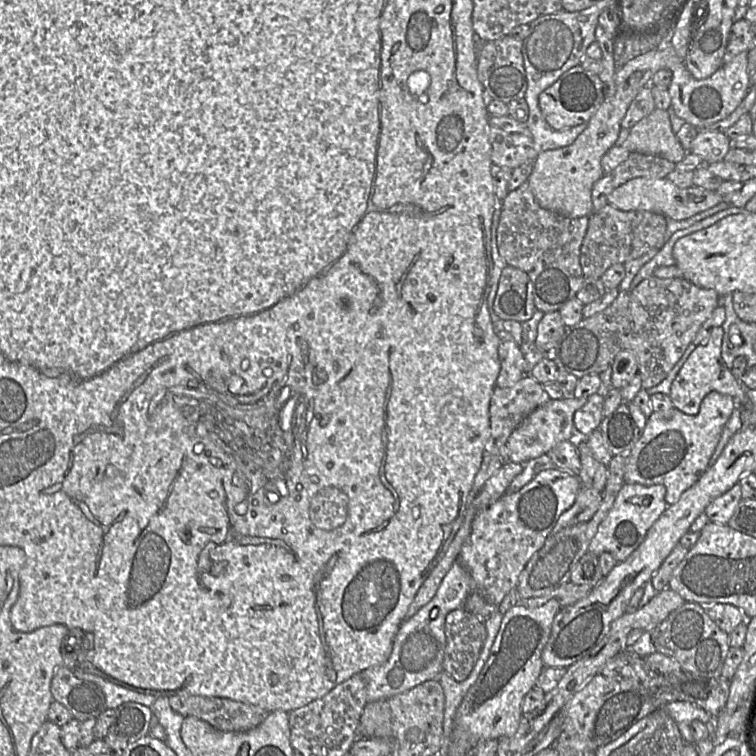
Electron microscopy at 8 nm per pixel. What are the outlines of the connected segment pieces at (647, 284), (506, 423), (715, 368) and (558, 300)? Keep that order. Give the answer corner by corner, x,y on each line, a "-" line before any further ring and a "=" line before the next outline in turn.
653,275
632,290
622,349
636,357
643,389
651,389
667,377
718,302
719,294
715,290
698,287
684,278
=
528,374
507,388
495,387
489,406
490,436
485,444
485,453
498,456
503,462
507,461
506,443
511,433
535,409
549,400
550,396
543,385
=
721,327
714,329
710,337
699,344
686,360
674,381
671,384
669,397
674,408
688,415
696,415
704,397
712,391
731,396
736,407
745,406
746,390
732,373
722,358
722,341
724,330
=
528,181
511,191
501,201
501,213
496,229
496,246
507,266
518,268
529,277
528,289
533,296
536,310
544,313
559,311
568,301
576,298
584,284
580,265
580,249
588,228
588,216
567,218
542,208
535,200

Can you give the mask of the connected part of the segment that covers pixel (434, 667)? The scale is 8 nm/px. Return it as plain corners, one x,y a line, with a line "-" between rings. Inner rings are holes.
456,559
432,599
400,625
387,661
360,672
366,684
367,703
388,700
428,680
437,679
443,670
446,648
445,618
451,611
465,608
466,598
472,591
471,576

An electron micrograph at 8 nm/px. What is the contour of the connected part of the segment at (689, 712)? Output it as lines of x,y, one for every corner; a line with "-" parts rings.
686,701
670,702
664,705
662,709
674,720
683,740
688,744
694,744
690,731
690,725
693,720
707,723
711,719
714,719
714,717
703,708

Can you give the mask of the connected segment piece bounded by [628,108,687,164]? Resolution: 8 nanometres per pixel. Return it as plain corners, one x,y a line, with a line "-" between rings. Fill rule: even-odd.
658,108
632,127
628,148
630,152
660,156
675,164
687,154
672,130
668,112

